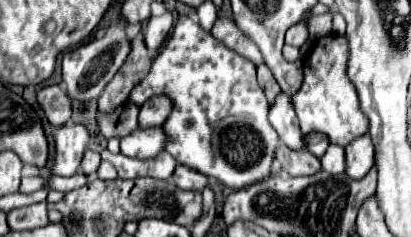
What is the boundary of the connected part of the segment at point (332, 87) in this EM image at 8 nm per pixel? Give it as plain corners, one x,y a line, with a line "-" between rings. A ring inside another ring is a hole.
326,35
310,45
310,55
304,59
304,83
300,91
292,97
292,105
296,109
300,129
304,133
324,133
330,143
346,147
354,139
368,133
366,117
360,111
358,95
354,85
348,79
346,73
346,61
348,61
348,41
340,35

